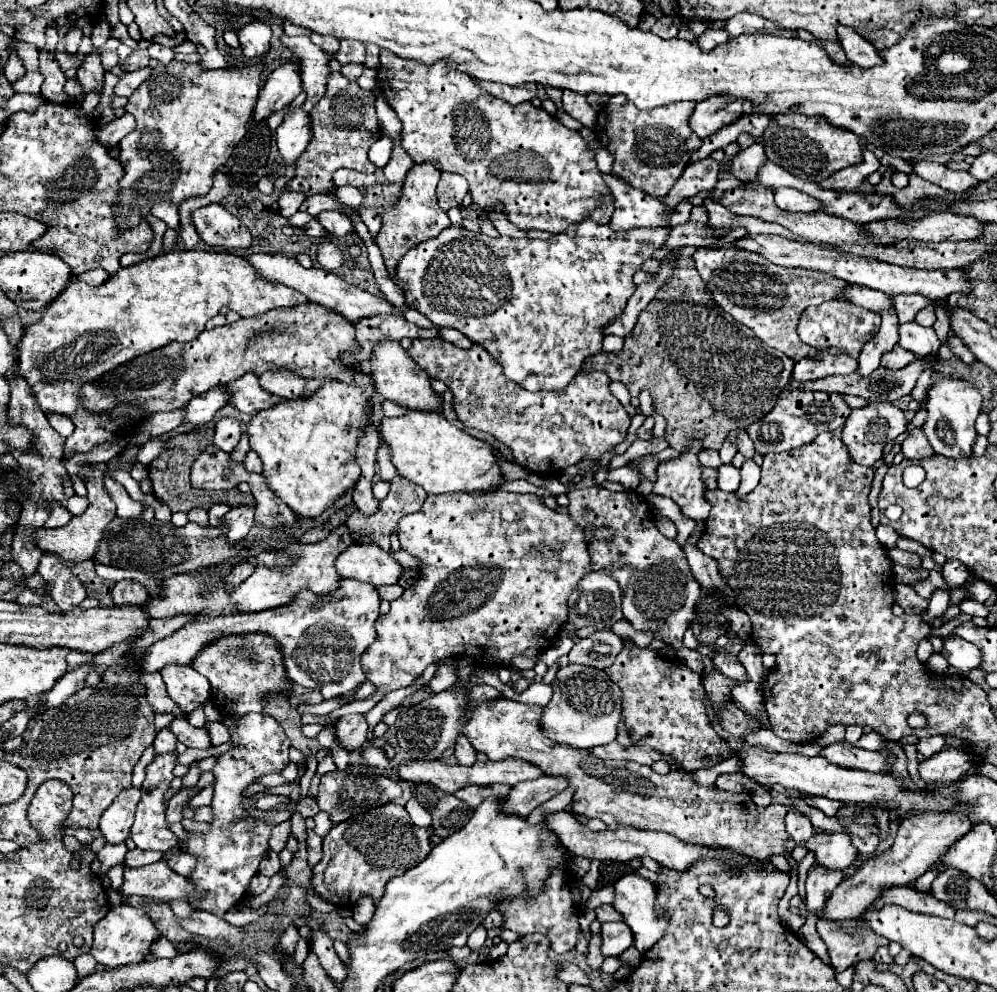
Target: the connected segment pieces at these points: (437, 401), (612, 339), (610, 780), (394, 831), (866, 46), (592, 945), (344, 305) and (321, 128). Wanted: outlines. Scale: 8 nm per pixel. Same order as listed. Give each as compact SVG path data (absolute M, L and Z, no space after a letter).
M385 340L383 344L375 346L375 354L371 358L371 378L375 382L375 390L385 400L391 400L407 410L439 412L439 408L443 406L443 398L439 394L435 394L435 390L431 388L427 372L423 372L419 368L419 364L415 364L411 360L411 356L407 356L407 352L401 348L399 342Z
M607 336L603 340L603 352L621 352L623 350L623 338L621 336Z
M499 698L493 704L485 702L477 706L473 716L469 718L469 724L463 728L463 734L469 738L473 748L479 752L485 752L489 760L519 758L529 764L535 764L547 776L563 776L567 780L567 786L575 790L569 804L571 812L583 818L601 818L613 830L619 826L659 830L659 832L673 834L683 842L705 846L705 848L735 848L735 852L743 852L743 856L755 856L755 860L763 860L763 862L771 860L771 856L789 858L789 852L785 850L785 842L789 842L791 836L787 836L787 830L785 830L787 806L783 804L783 800L775 800L767 808L759 808L755 804L739 804L733 800L729 792L719 790L717 786L701 786L693 780L693 774L687 774L679 768L661 776L653 772L651 766L643 766L631 760L601 760L591 750L575 750L569 744L555 744L543 732L541 716L543 716L541 706Z
M385 804L337 824L323 838L323 858L313 868L315 892L339 908L353 908L355 902L369 894L375 902L383 896L389 878L403 874L419 864L431 850L431 828L419 828L411 822L405 806Z
M843 26L837 30L837 34L839 34L839 42L841 42L847 58L853 64L857 64L861 68L873 68L873 66L883 64L879 50L871 42L867 42L865 38L861 38L857 32L853 32L851 28Z
M593 934L591 942L589 942L589 952L587 952L587 962L591 968L601 968L603 962L603 954L601 954L601 934Z
M251 254L247 258L255 268L257 272L271 280L271 282L279 282L279 284L285 284L301 294L305 294L311 302L317 302L325 308L333 308L335 312L343 314L347 320L351 320L353 324L363 320L363 318L371 318L375 314L397 314L397 316L403 316L401 310L397 310L387 298L379 298L367 290L361 290L357 286L351 286L347 284L343 278L331 274L331 272L325 272L321 268L303 268L295 258L287 258L283 254Z
M331 72L327 92L319 104L309 112L313 138L297 160L295 176L285 184L289 192L303 192L305 196L327 194L335 188L333 172L339 168L353 168L359 172L375 172L377 166L367 158L373 142L381 138L379 120L375 114L375 94L363 90L355 82L347 82L341 72Z

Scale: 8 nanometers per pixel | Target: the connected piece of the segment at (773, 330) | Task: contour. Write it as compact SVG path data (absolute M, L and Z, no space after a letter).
M697 248L693 260L715 302L737 322L749 326L759 340L775 350L781 350L795 362L803 356L817 354L811 346L799 340L795 328L805 308L821 304L823 300L839 298L839 290L845 286L839 278L805 268L783 268L771 264L757 252L739 248Z

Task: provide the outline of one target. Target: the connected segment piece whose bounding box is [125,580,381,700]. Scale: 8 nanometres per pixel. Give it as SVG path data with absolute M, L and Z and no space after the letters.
M339 580L337 600L333 600L333 596L335 594L315 596L313 592L307 592L303 588L303 592L297 592L295 600L291 604L285 604L283 608L251 612L247 616L197 616L197 622L183 626L175 634L155 642L151 648L145 648L141 658L125 666L125 672L159 672L169 662L191 664L199 650L203 650L213 640L219 640L223 636L267 632L267 636L277 640L287 676L293 682L321 692L325 700L341 696L365 682L359 658L375 640L375 622L379 618L381 598L375 586L359 580Z

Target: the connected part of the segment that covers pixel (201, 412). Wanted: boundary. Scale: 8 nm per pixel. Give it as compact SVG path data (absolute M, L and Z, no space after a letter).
M211 388L211 392L205 392L203 396L195 396L185 410L187 410L187 422L189 424L207 424L213 420L215 412L227 406L231 400L231 392L227 388Z

